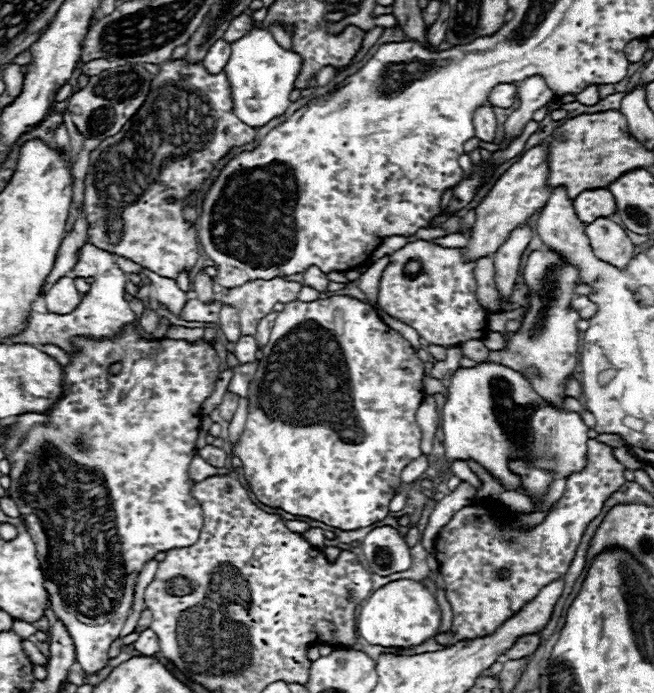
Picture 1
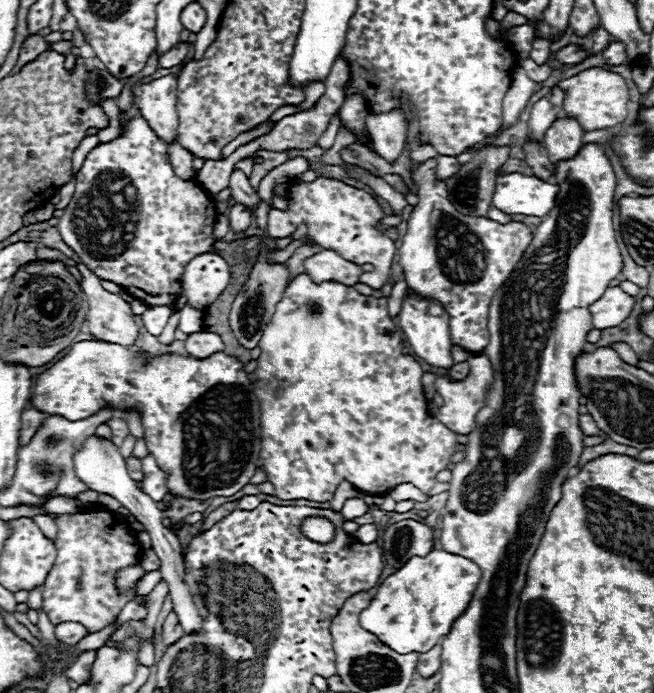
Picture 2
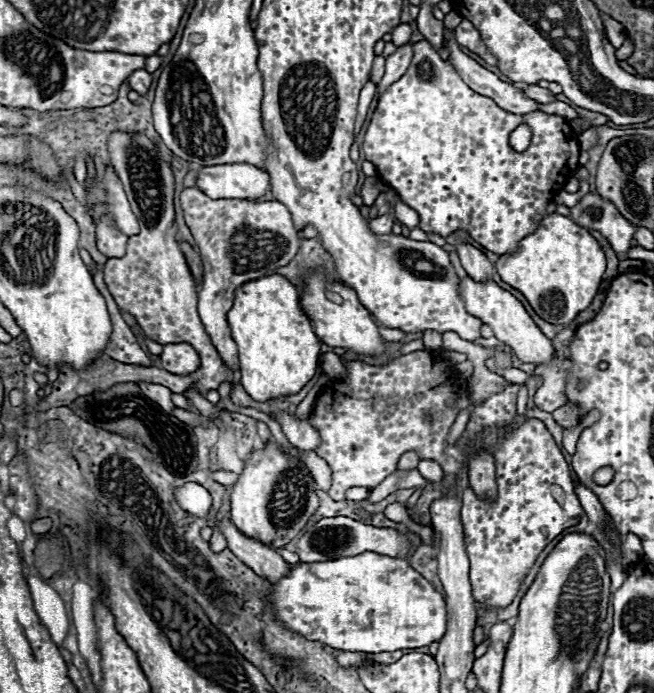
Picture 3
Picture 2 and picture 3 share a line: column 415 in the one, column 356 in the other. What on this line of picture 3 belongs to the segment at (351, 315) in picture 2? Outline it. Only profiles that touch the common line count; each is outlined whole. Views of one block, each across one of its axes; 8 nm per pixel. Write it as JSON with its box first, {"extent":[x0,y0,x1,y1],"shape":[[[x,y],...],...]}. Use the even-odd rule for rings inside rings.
{"extent":[308,348,520,500],"shape":[[[426,348],[394,358],[384,366],[368,366],[360,360],[352,360],[346,362],[346,376],[342,380],[334,380],[320,390],[308,422],[320,434],[320,446],[314,452],[324,458],[332,470],[332,488],[328,494],[334,500],[346,500],[344,492],[350,486],[372,490],[386,476],[396,472],[400,456],[410,450],[414,450],[420,460],[434,460],[442,466],[444,478],[438,488],[448,492],[458,484],[462,468],[466,466],[464,446],[478,442],[486,428],[504,430],[514,424],[520,384],[510,384],[474,406],[468,400],[464,378],[454,372],[452,364],[436,364],[440,360],[440,352]],[[450,400],[454,400],[452,406],[448,404]],[[462,410],[470,410],[466,430],[454,444],[448,444],[448,432]]]}

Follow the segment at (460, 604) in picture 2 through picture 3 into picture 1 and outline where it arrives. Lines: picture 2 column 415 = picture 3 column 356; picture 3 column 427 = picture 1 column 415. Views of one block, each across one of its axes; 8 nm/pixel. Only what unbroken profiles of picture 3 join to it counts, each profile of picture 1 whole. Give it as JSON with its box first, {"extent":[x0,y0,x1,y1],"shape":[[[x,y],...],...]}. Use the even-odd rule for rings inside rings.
{"extent":[356,580,442,648],"shape":[[[394,580],[382,588],[378,588],[362,606],[356,628],[358,634],[368,644],[378,646],[398,646],[398,648],[410,648],[424,644],[426,640],[434,638],[440,628],[442,610],[436,602],[436,598],[430,594],[430,590],[416,580]]]}

